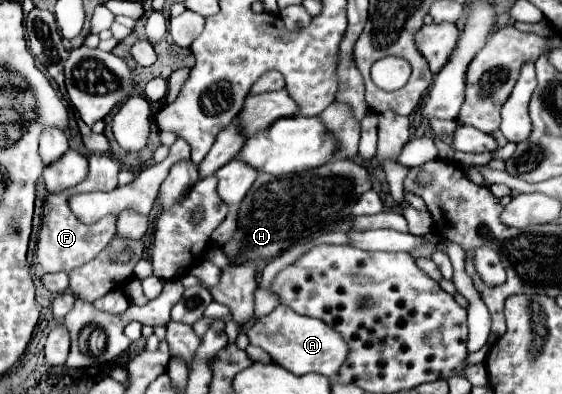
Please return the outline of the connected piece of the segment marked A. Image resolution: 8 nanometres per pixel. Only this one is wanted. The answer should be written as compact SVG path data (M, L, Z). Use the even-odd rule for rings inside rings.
M279 306L269 316L259 318L247 332L247 338L253 346L263 348L277 364L297 376L317 372L327 378L335 378L343 358L347 356L347 344L343 338L339 338L339 334L335 334L335 330L331 330L325 322L311 316L301 316L287 306Z

